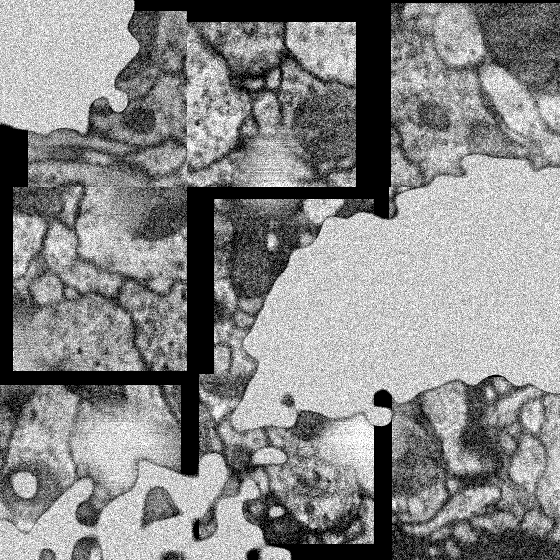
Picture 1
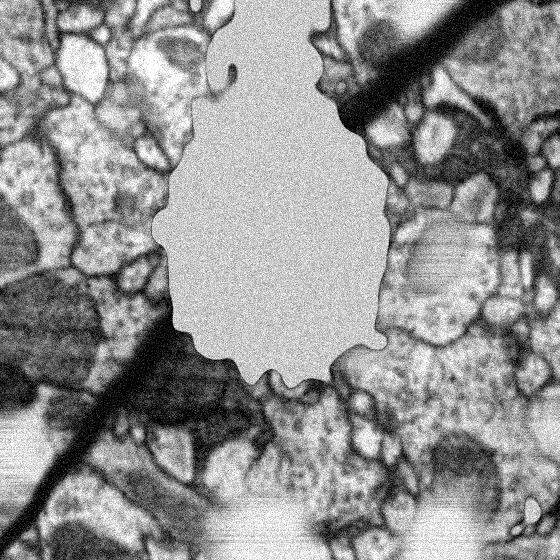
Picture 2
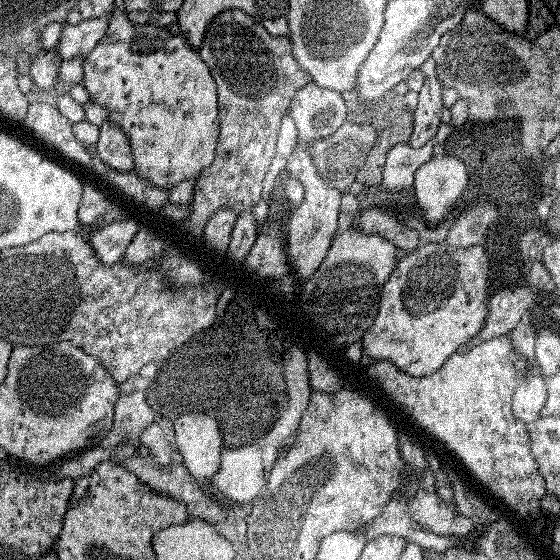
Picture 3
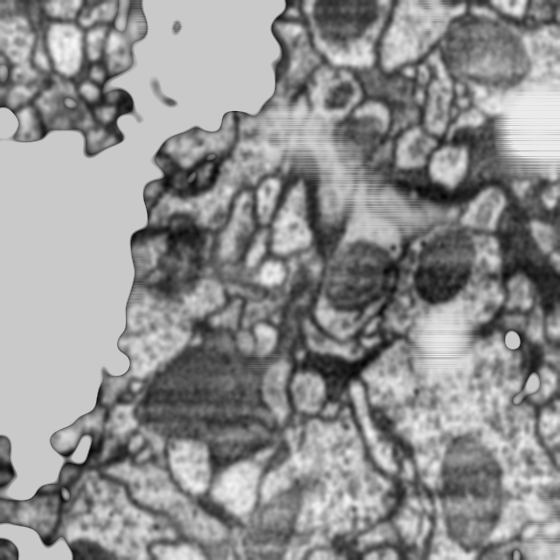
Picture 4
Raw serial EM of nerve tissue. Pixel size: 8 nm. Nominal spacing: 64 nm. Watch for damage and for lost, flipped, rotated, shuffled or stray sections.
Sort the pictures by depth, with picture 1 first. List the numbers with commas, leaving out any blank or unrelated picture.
1, 3, 4, 2

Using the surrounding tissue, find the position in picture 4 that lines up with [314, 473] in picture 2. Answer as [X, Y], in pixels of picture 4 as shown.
[329, 487]

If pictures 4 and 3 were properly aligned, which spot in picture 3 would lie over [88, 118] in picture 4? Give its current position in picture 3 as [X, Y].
[71, 140]

